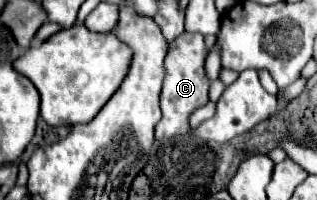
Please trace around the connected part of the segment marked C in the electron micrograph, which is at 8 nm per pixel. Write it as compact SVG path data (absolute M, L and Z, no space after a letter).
M183 33L171 41L169 53L165 57L165 81L161 91L161 111L163 119L155 127L155 137L173 137L177 133L187 133L189 117L197 107L203 107L209 101L209 79L205 75L205 57L207 47L201 33Z

